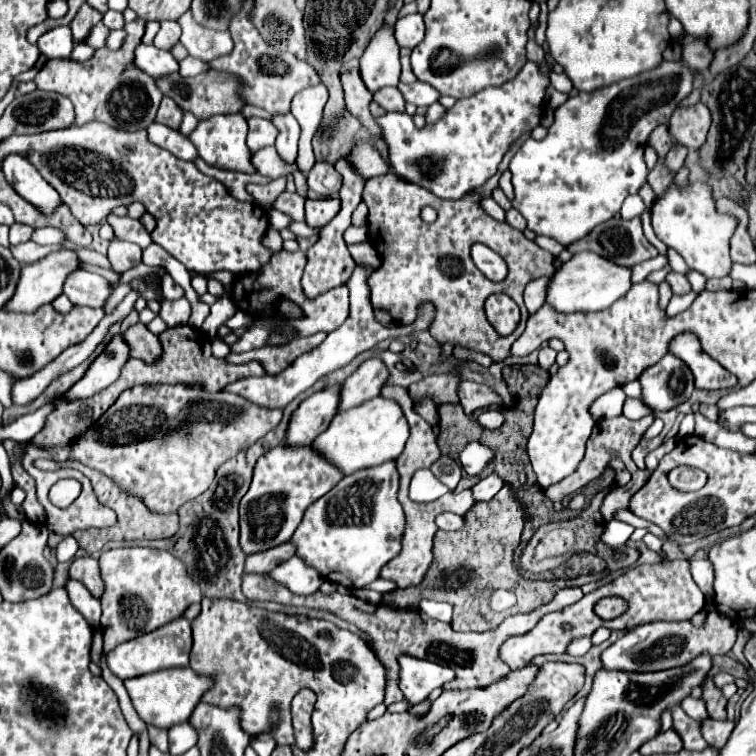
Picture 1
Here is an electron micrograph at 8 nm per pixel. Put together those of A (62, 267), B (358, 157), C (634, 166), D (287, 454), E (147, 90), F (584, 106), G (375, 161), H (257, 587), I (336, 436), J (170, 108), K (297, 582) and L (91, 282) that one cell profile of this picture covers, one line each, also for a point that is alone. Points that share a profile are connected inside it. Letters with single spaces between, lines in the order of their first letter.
A
B G
C F
D
E
H
I
J
K
L

